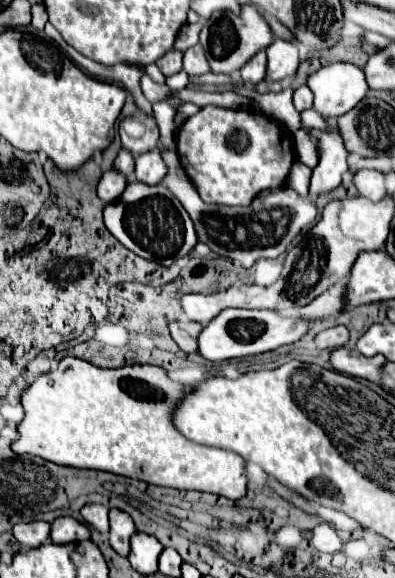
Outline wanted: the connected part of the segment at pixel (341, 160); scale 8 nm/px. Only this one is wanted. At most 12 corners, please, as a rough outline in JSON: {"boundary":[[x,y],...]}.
{"boundary":[[335,121],[329,133],[313,131],[319,165],[309,195],[339,187],[347,171],[347,151]]}

